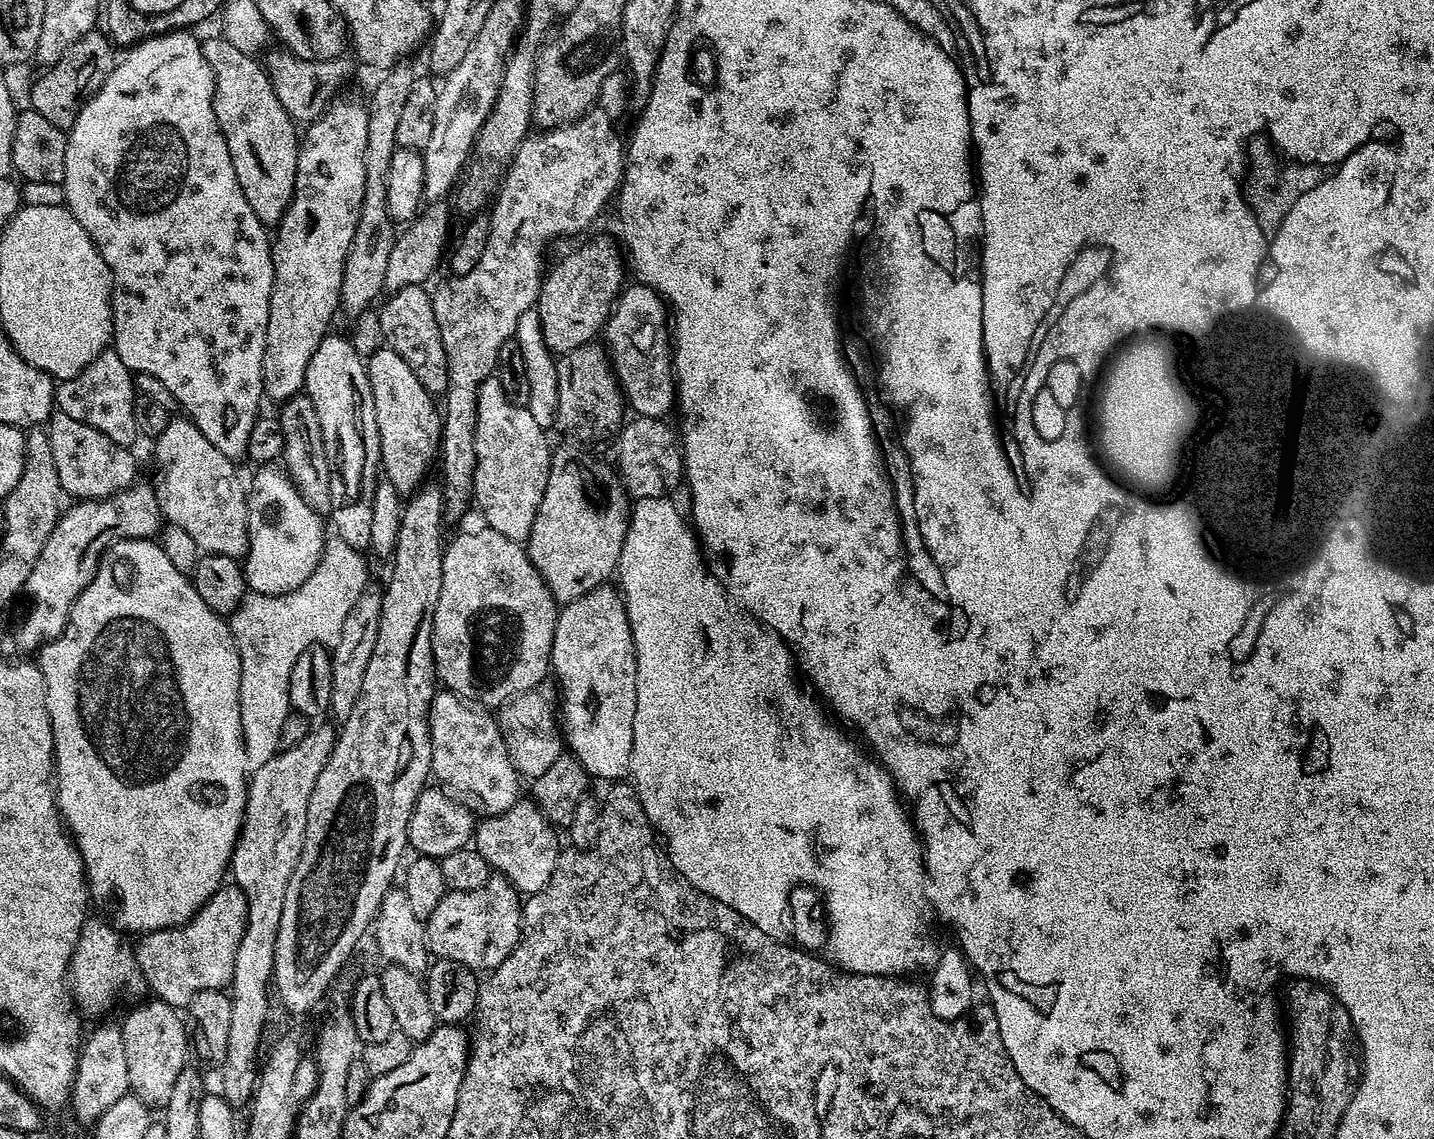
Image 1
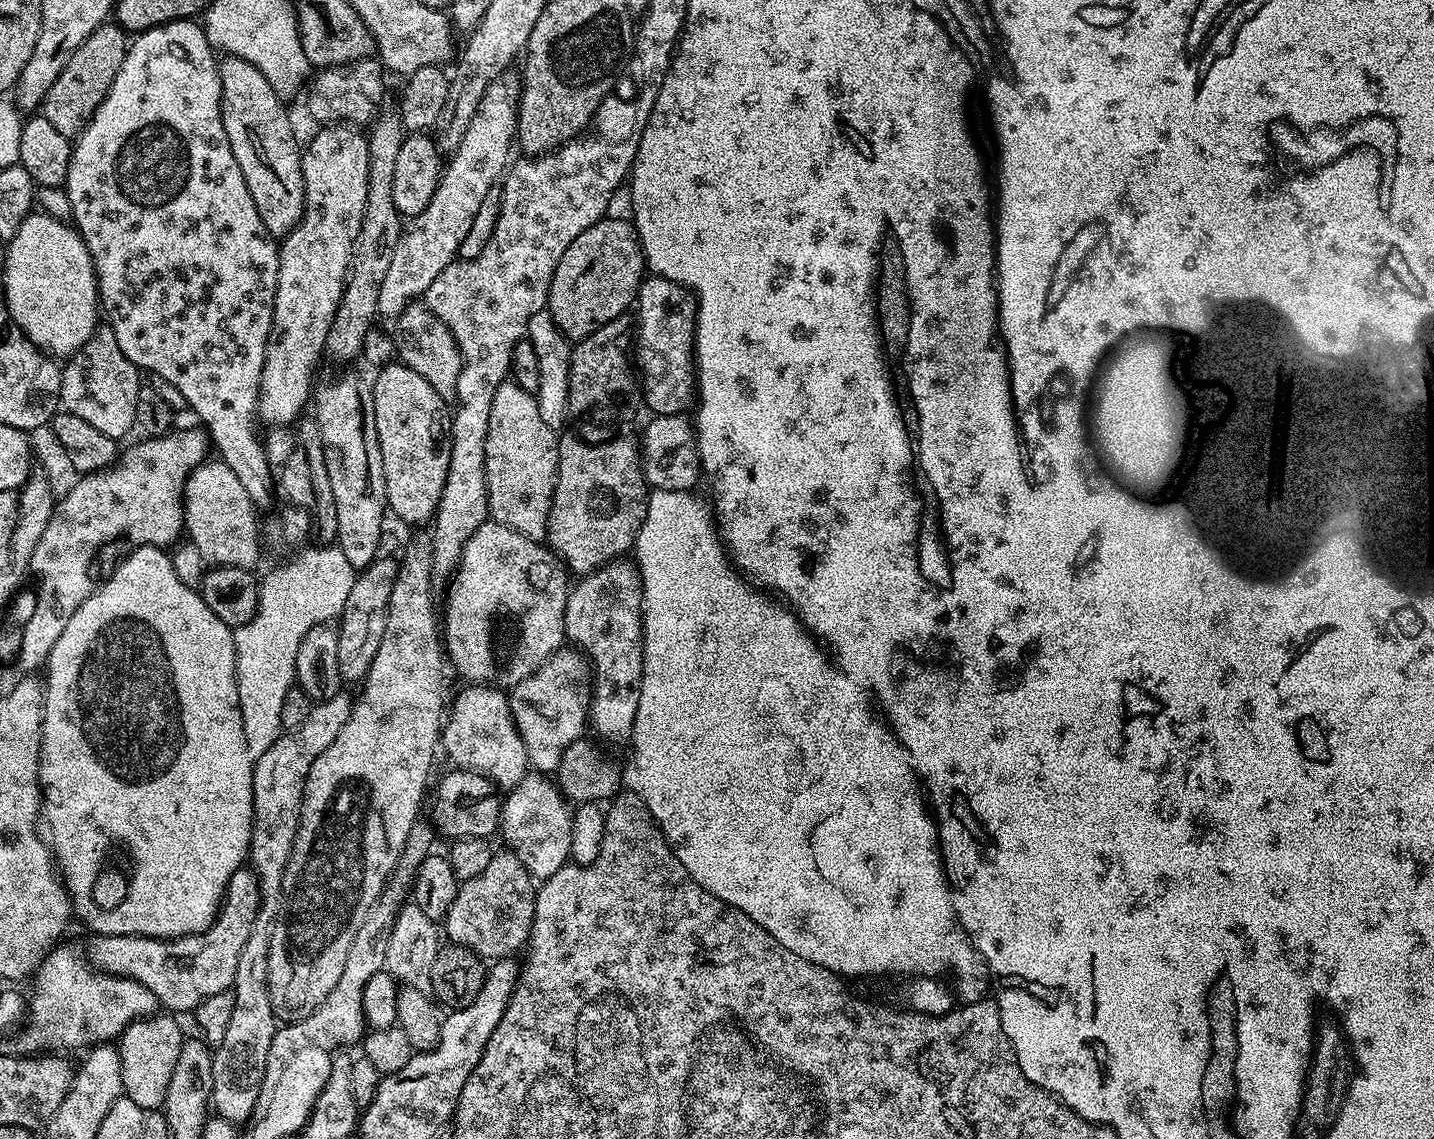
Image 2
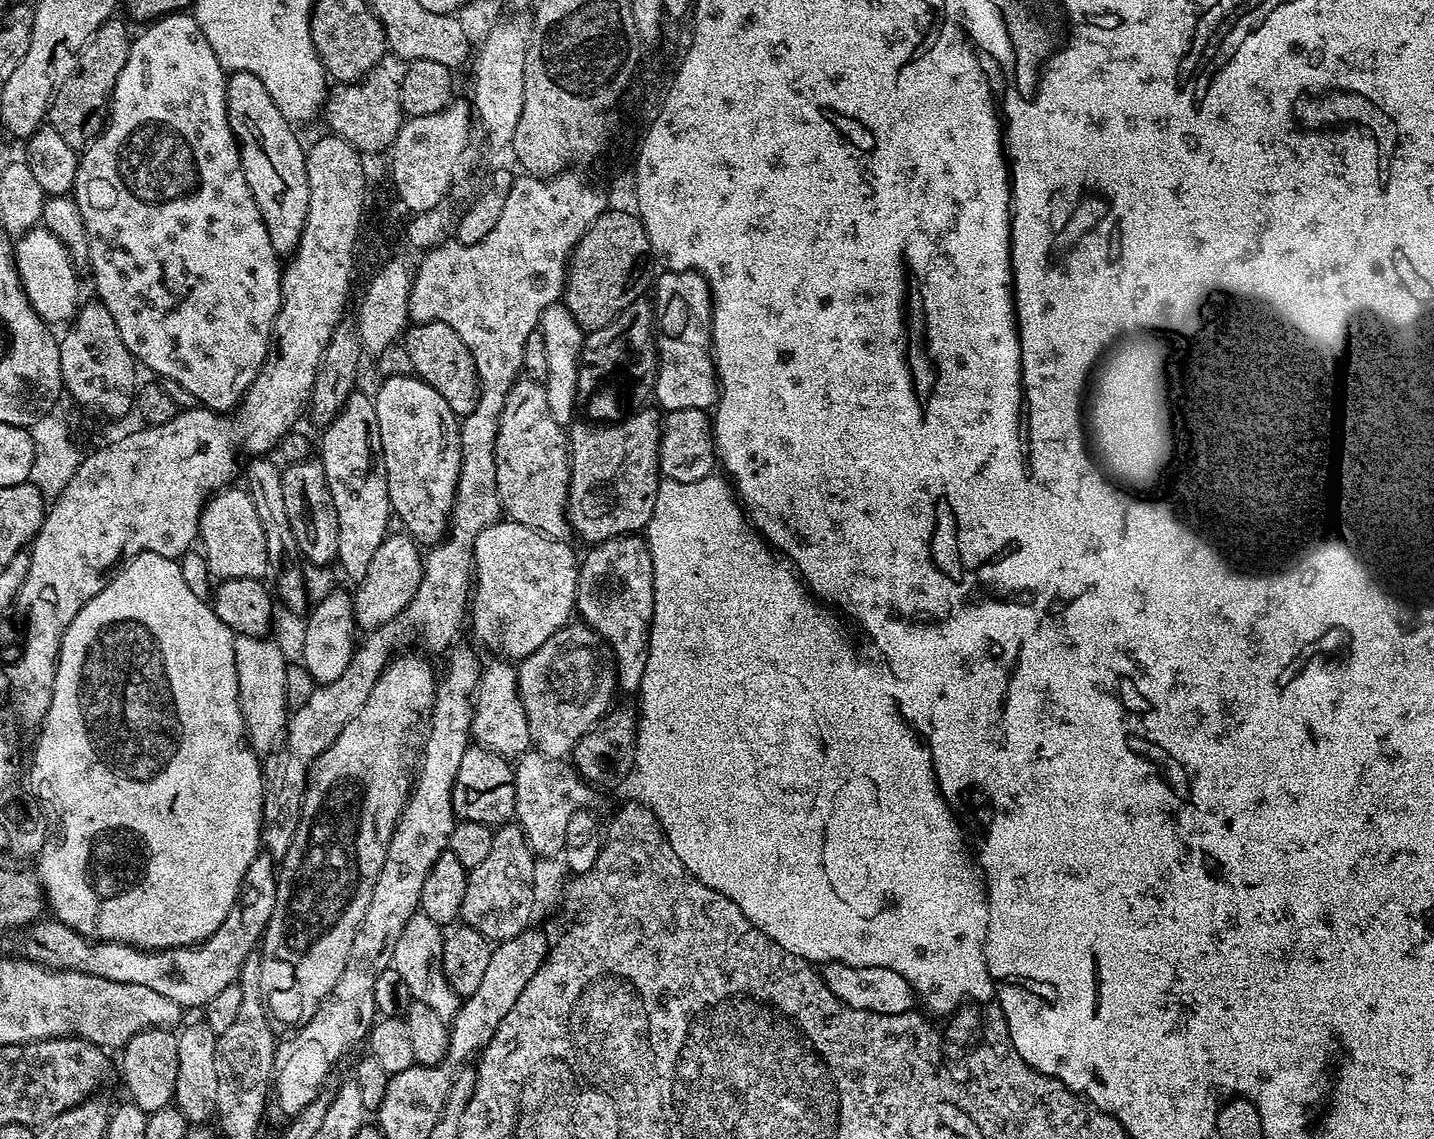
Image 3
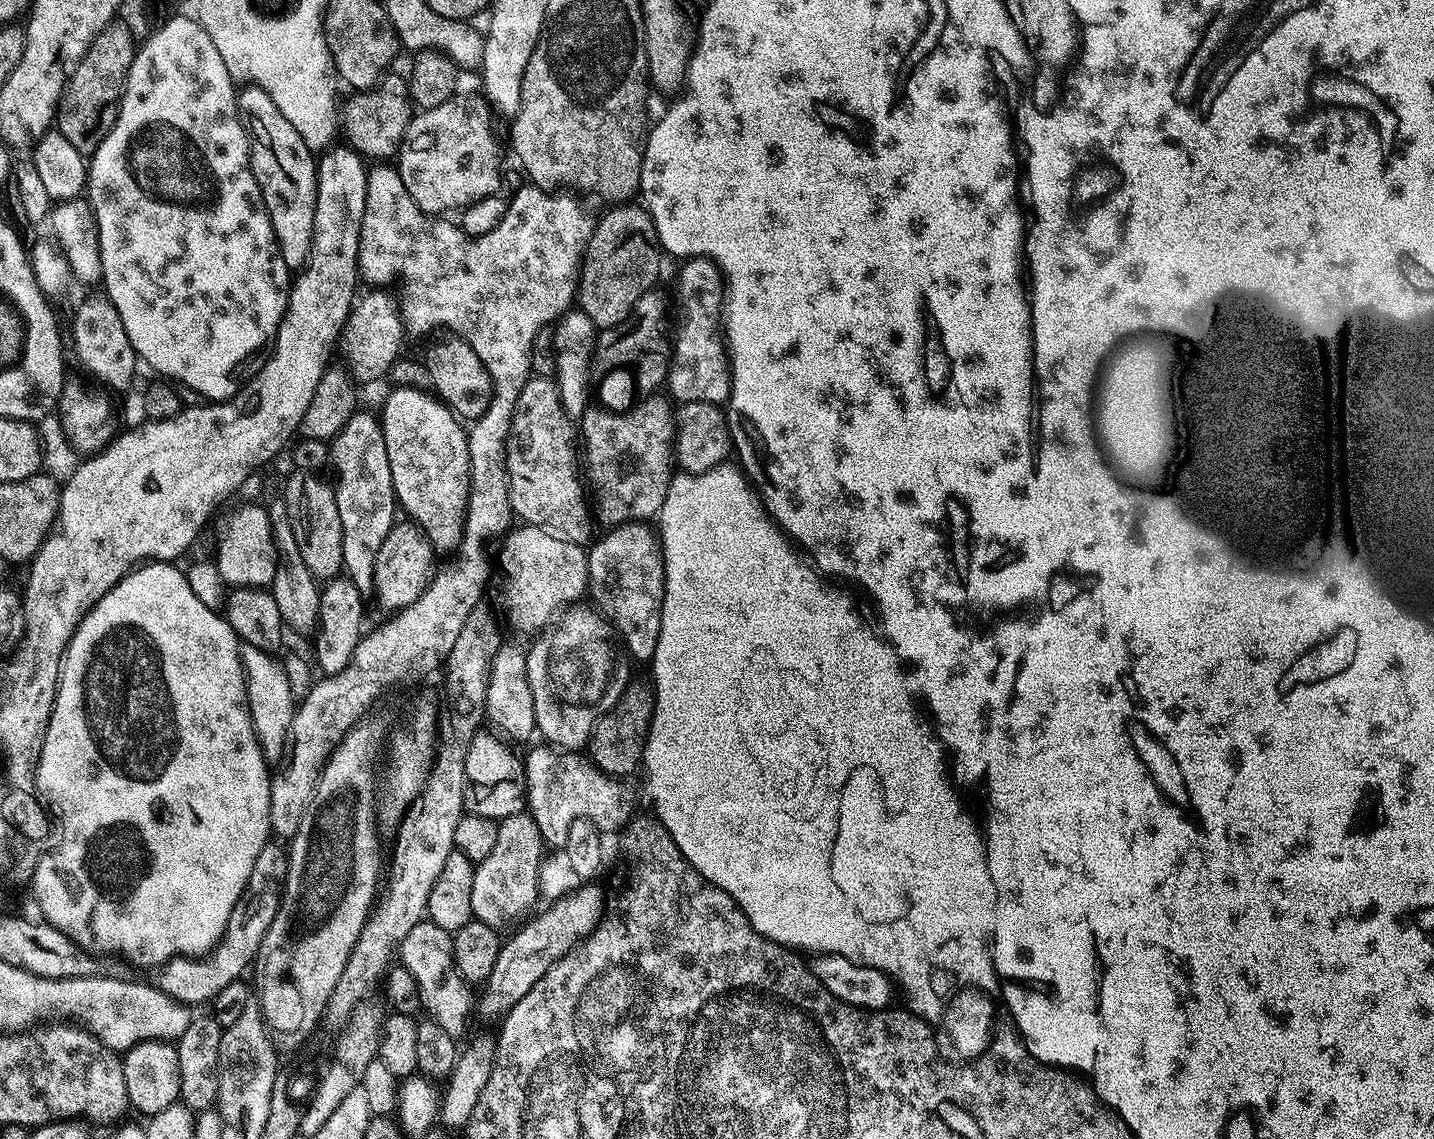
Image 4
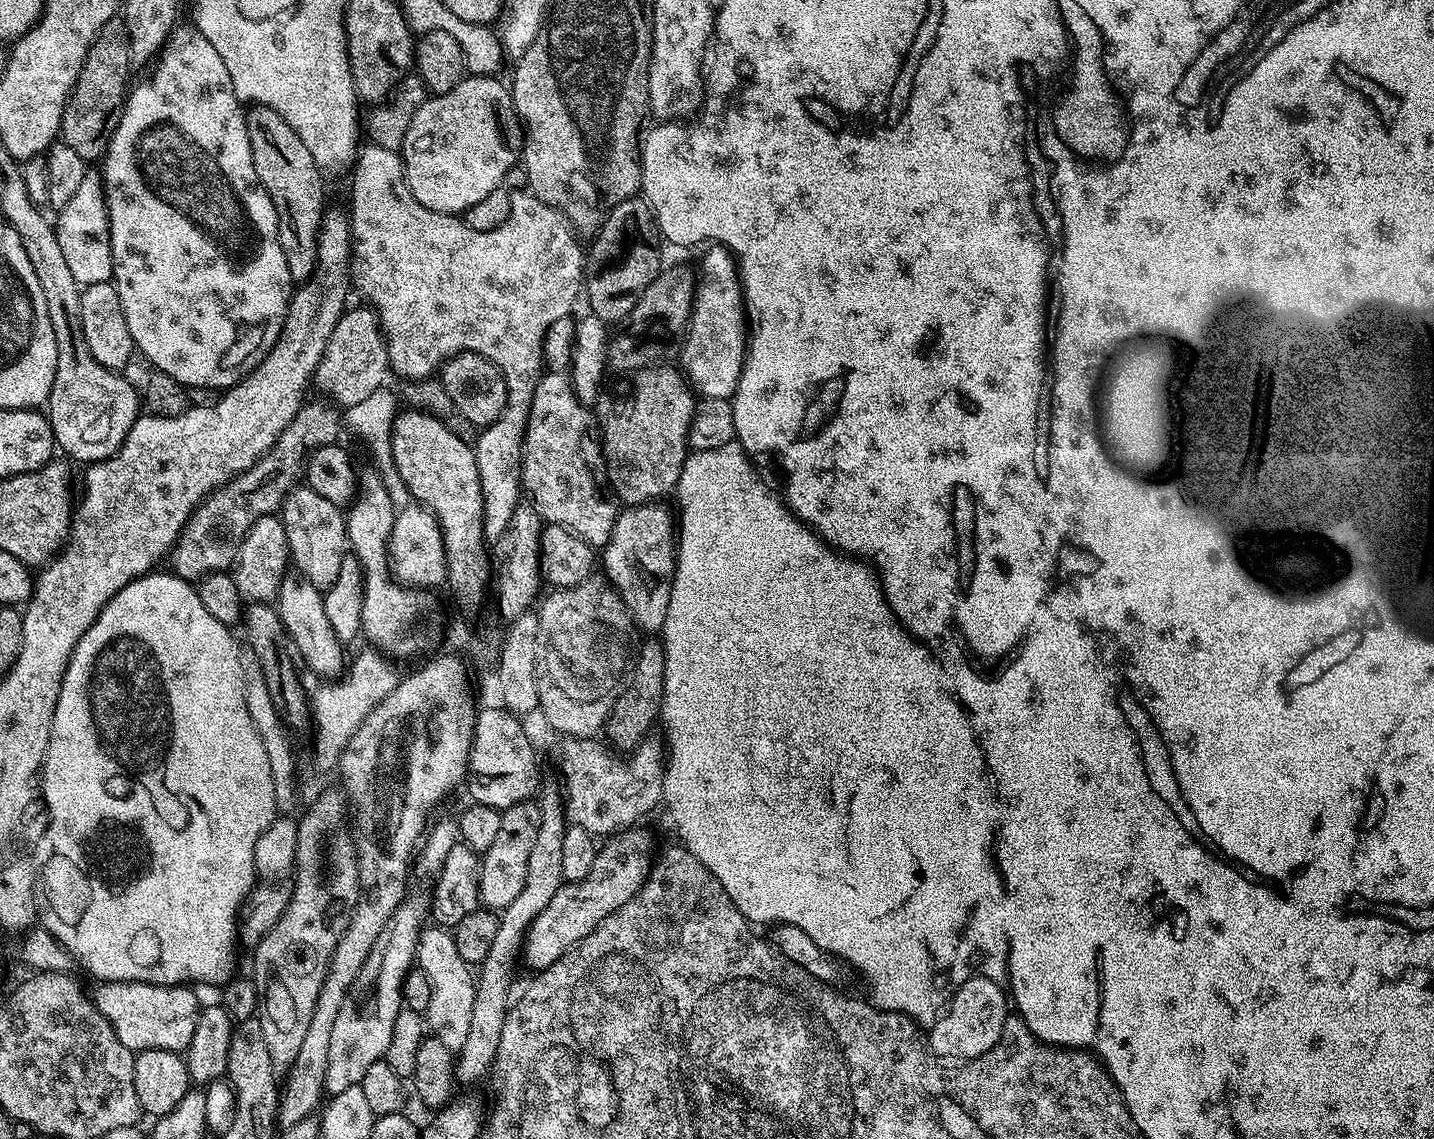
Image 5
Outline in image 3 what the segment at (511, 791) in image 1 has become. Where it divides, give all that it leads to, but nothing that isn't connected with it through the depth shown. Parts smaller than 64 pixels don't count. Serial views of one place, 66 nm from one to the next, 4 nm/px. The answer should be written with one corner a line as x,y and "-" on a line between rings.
507,659
494,660
496,661
493,664
485,663
479,673
479,683
474,695
471,735
479,747
488,749
495,756
519,758
529,751
532,735
528,729
526,710
522,706
520,687
516,681
517,669

